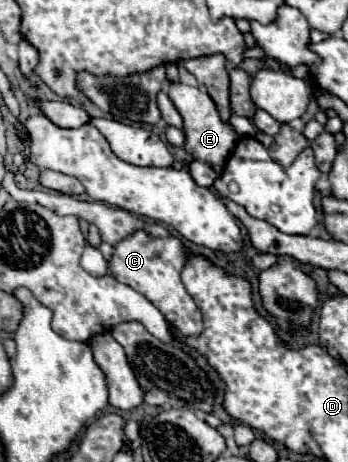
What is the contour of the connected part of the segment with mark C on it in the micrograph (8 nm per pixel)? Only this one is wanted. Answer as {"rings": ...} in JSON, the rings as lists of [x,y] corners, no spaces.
{"rings":[[[136,231],[114,247],[114,257],[108,261],[108,273],[114,275],[120,283],[126,283],[142,293],[182,335],[200,335],[202,313],[180,281],[180,271],[184,263],[184,243],[178,237],[170,235],[164,239],[152,239],[144,231]]]}

